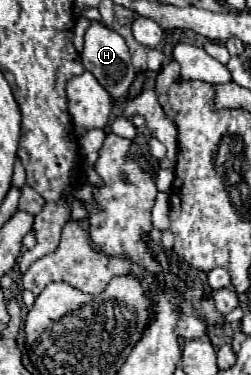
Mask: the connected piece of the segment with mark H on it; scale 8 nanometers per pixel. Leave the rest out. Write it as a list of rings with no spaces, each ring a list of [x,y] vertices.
[[[92,21],[90,27],[84,33],[84,51],[82,51],[82,65],[102,83],[102,87],[112,95],[114,101],[124,103],[128,87],[134,81],[134,67],[130,63],[130,53],[128,45],[122,35],[118,35],[112,27],[106,27],[104,23]]]

